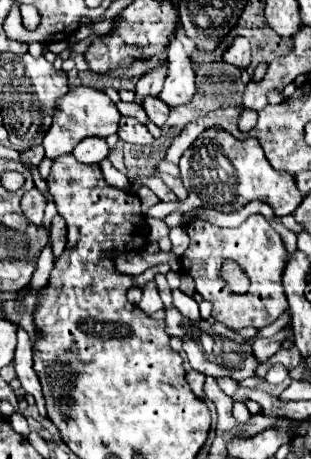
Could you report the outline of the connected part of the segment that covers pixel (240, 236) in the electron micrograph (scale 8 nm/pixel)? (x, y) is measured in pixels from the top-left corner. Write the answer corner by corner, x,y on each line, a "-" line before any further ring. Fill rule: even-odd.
262,214
248,216
240,228
214,228
212,224
200,218
192,218
186,224
186,232
190,236
190,246
182,258
182,270
194,278
196,292
200,292
204,300
212,302
212,316
218,322
234,330
244,326
254,326
260,330
264,326
270,326
280,314
288,310
284,288
280,284
286,262
286,248
280,234
270,226
270,222
-
226,258
236,260
250,276
252,284
248,294
237,295
230,292
226,284
222,284
220,268

